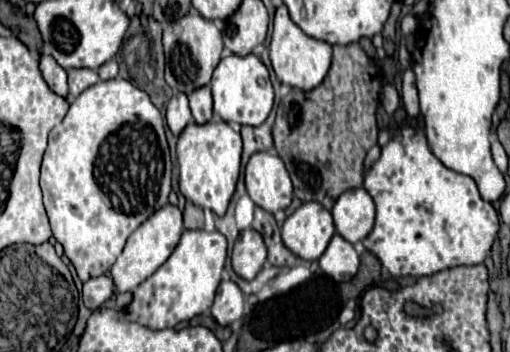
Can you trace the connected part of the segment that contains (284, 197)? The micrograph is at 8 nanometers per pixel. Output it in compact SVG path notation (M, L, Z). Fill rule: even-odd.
M254 154L246 166L248 196L266 212L286 210L292 202L290 174L278 154Z

